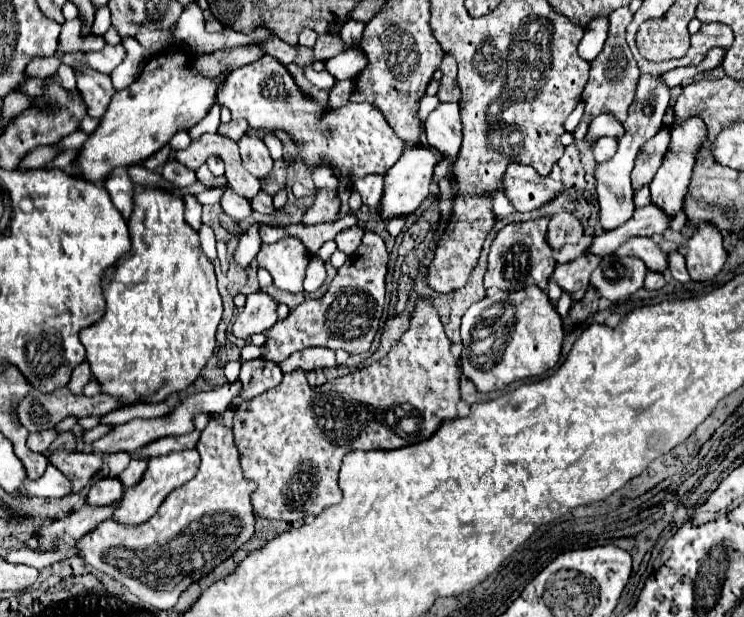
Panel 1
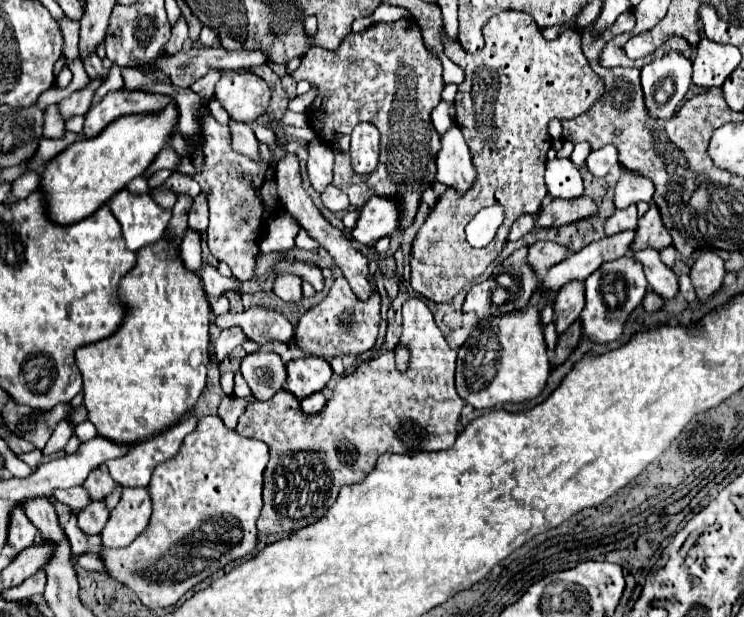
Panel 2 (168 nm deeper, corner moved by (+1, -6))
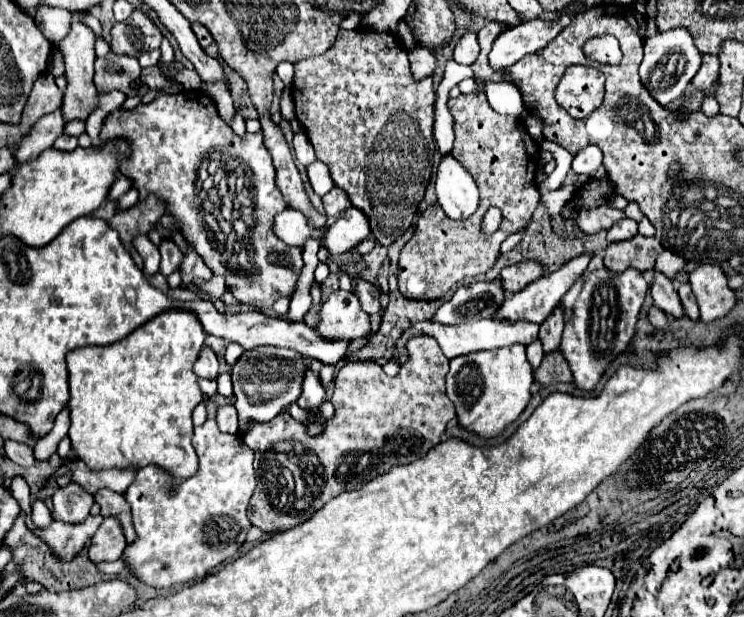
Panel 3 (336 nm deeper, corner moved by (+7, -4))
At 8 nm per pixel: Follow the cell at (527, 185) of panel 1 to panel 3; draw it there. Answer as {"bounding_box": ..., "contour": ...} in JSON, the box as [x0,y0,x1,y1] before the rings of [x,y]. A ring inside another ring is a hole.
{"bounding_box":[571,204,625,234],"contour":[[[603,204],[603,206],[597,206],[593,210],[581,210],[581,214],[577,214],[577,218],[571,218],[571,220],[585,234],[595,234],[599,230],[609,230],[621,218],[625,218],[625,214],[621,210],[615,210],[607,204]]]}

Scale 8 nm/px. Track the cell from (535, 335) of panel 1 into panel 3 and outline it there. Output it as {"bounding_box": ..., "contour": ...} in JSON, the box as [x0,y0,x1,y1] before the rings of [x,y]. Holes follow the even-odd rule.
{"bounding_box":[447,344,533,438],"contour":[[[513,344],[499,350],[483,350],[451,360],[447,374],[447,396],[457,408],[459,424],[483,438],[499,436],[531,400],[533,366],[527,360],[525,346]]]}

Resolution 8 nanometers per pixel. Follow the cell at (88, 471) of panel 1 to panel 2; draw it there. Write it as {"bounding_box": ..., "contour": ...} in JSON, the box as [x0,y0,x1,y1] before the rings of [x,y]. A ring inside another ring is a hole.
{"bounding_box":[83,468,117,500],"contour":[[[97,468],[89,474],[83,486],[91,492],[91,500],[105,500],[105,496],[109,496],[117,484],[111,480],[111,476],[105,470]]]}

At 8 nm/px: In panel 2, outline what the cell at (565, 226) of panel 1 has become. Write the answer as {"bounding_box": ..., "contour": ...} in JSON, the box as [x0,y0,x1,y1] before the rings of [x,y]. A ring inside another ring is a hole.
{"bounding_box":[527,242,571,274],"contour":[[[535,242],[529,252],[527,252],[527,264],[531,266],[533,272],[543,274],[545,270],[549,270],[551,266],[563,262],[571,252],[567,252],[567,248],[559,248],[559,244],[551,244],[551,242]]]}

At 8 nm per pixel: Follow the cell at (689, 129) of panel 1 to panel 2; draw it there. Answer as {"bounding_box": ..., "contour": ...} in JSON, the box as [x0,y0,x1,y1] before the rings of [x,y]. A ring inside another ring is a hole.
{"bounding_box":[631,204,671,252],"contour":[[[651,204],[649,212],[643,218],[639,218],[635,240],[631,242],[631,252],[639,252],[639,250],[645,250],[645,248],[663,250],[669,244],[671,244],[671,236],[663,228],[659,210]]]}

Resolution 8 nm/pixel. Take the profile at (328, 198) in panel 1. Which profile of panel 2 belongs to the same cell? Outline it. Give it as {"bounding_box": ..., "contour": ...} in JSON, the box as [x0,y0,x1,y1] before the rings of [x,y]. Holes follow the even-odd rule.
{"bounding_box":[323,186,349,212],"contour":[[[329,186],[323,194],[323,204],[331,210],[331,212],[343,212],[349,208],[349,200],[347,200],[347,194],[343,194],[339,188],[335,186]]]}

